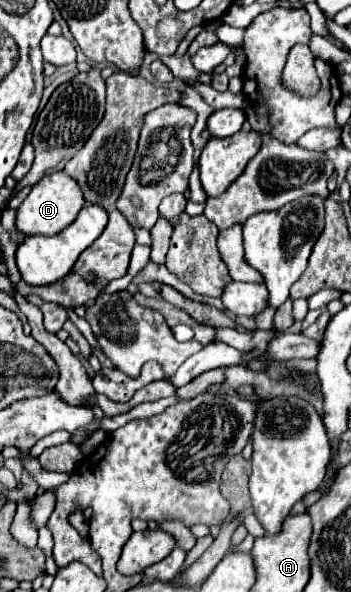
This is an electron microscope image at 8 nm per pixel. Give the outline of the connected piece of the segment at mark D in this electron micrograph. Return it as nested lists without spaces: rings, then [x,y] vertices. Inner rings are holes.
[[[65,171],[49,173],[31,189],[27,199],[17,209],[17,229],[25,235],[57,235],[75,221],[83,205],[83,191],[71,175]]]

